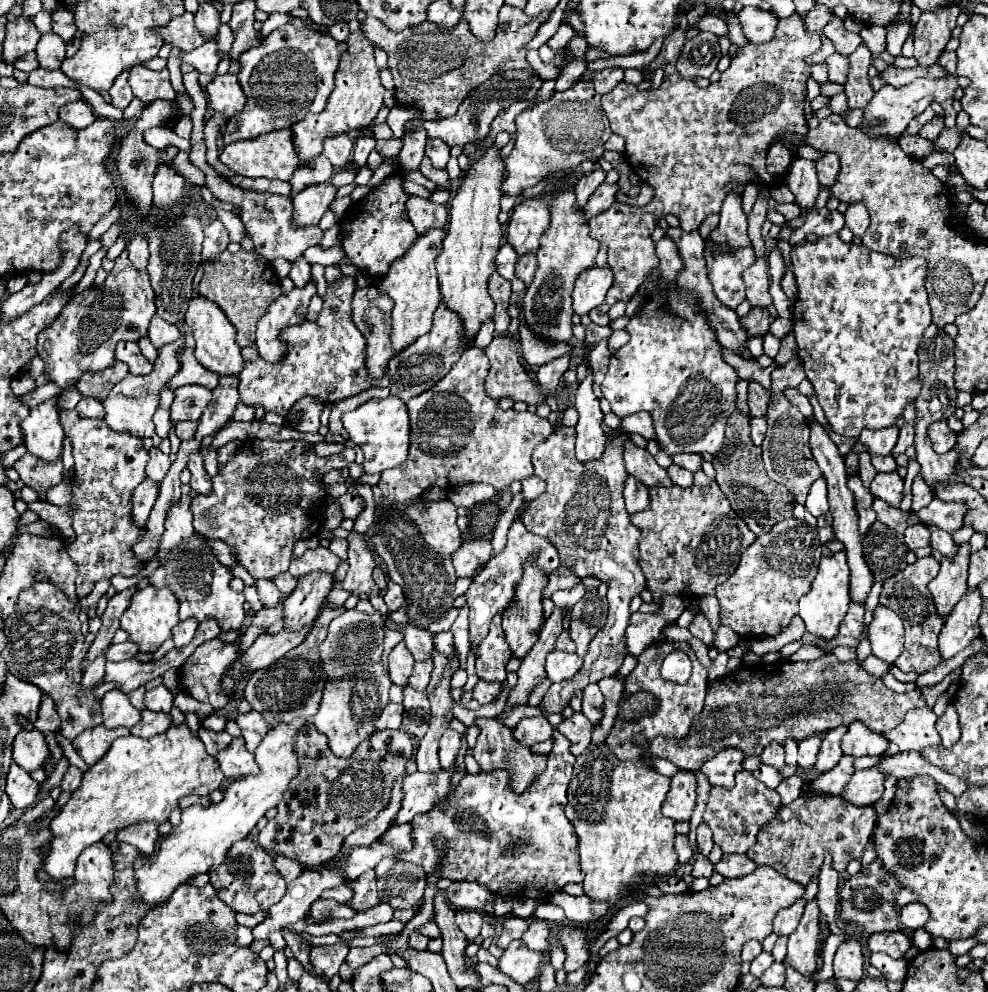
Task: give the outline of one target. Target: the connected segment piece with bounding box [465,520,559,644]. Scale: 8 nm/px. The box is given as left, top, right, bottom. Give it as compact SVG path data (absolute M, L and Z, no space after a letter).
M515 520L509 528L509 540L507 540L505 550L501 554L495 554L483 566L483 570L475 576L471 588L465 592L467 606L469 606L469 636L475 636L477 644L481 644L481 640L485 640L485 632L489 632L491 618L495 614L505 612L509 608L509 604L515 600L515 588L523 576L523 564L529 558L535 558L535 564L543 574L551 574L559 568L557 548L553 548L553 544L549 544L549 540L545 540L537 534L531 534L521 520Z

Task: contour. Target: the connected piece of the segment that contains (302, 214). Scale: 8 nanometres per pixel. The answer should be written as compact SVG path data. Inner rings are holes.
M331 182L313 184L293 198L293 226L319 224L323 212L335 198L337 188Z

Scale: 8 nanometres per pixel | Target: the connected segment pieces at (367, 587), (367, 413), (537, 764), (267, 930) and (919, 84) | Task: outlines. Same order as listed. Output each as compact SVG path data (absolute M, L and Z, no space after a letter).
M355 530L349 532L347 536L349 542L349 572L343 582L335 584L327 596L329 606L343 606L343 602L349 596L359 596L359 594L377 594L379 588L371 578L371 572L375 568L375 556L369 548L367 534L359 534Z
M387 396L385 400L367 400L353 412L343 414L343 428L349 438L361 446L365 460L365 474L379 474L387 468L397 468L405 462L409 450L409 416L407 406L397 396Z
M477 718L475 724L481 728L481 734L477 738L477 744L473 748L475 752L475 760L481 766L481 772L491 772L491 770L507 770L509 778L511 778L511 788L517 794L523 794L533 778L541 776L541 772L545 772L545 764L547 764L547 754L535 754L529 748L525 748L523 744L517 744L515 736L513 736L513 728L503 726L501 722L497 722L495 718Z
M329 868L321 872L303 870L303 874L287 886L287 892L277 906L273 906L267 918L253 928L255 940L267 940L271 932L279 932L289 924L295 924L305 918L311 902L315 902L323 890L343 884L341 870Z
M947 74L943 78L917 78L913 80L909 86L903 88L893 88L893 86L883 86L879 92L875 92L873 100L865 106L865 130L875 136L875 138L897 138L899 134L903 134L903 130L907 128L907 124L911 122L913 116L921 114L931 102L939 102L945 110L945 126L947 128L955 128L957 122L957 112L953 110L953 94L957 90L957 76L955 74Z

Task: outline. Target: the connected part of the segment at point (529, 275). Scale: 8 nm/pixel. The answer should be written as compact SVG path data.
M535 254L521 256L517 262L517 278L521 278L525 284L529 284L533 280L533 274L535 274Z

